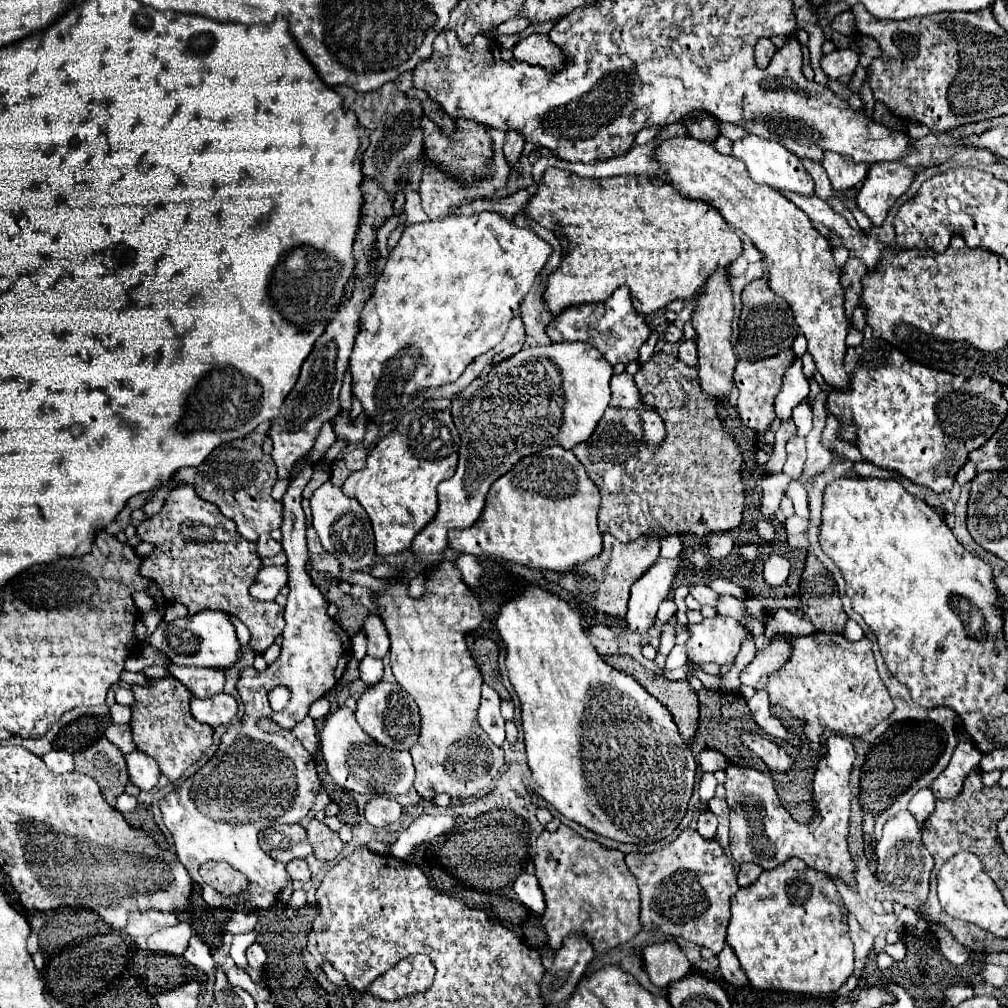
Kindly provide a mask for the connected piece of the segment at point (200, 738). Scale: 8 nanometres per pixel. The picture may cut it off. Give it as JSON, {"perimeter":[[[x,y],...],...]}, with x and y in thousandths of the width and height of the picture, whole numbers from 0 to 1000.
{"perimeter":[[[173,672],[151,674],[147,680],[131,680],[133,699],[129,723],[133,729],[135,743],[153,751],[159,765],[173,777],[177,771],[190,761],[200,747],[210,739],[210,721],[196,717],[188,707],[188,684],[177,678]]]}

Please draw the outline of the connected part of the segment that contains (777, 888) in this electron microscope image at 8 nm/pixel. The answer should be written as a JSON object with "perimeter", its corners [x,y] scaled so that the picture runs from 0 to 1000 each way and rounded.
{"perimeter":[[[794,852],[758,864],[746,878],[736,880],[726,890],[726,910],[722,918],[720,936],[728,941],[744,975],[752,981],[786,983],[786,985],[825,985],[847,963],[847,943],[841,928],[841,904],[833,884],[819,866],[804,862]]]}

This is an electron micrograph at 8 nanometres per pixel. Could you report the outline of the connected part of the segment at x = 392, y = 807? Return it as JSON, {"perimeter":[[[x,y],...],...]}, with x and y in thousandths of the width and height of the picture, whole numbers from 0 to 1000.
{"perimeter":[[[371,789],[361,799],[361,811],[371,820],[385,820],[391,814],[395,814],[397,809],[399,809],[399,799],[393,793],[389,793],[389,791]]]}

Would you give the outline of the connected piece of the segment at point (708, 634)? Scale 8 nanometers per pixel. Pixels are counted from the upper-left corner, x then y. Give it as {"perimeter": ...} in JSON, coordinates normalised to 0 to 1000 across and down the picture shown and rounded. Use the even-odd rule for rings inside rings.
{"perimeter":[[[716,610],[710,614],[698,614],[694,620],[685,620],[683,624],[687,630],[681,644],[687,658],[726,658],[740,634],[738,622],[730,614]]]}

